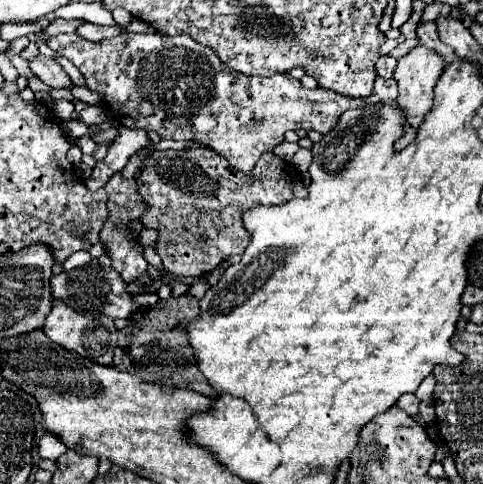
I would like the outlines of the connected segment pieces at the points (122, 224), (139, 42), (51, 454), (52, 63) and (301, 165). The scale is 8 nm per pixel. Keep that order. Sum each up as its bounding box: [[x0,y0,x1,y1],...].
[[100,145,154,283],[48,32,398,175],[40,433,68,459],[30,55,72,87],[292,149,312,173]]

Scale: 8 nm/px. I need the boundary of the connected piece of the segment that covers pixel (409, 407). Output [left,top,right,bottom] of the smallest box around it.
[396,393,420,415]

